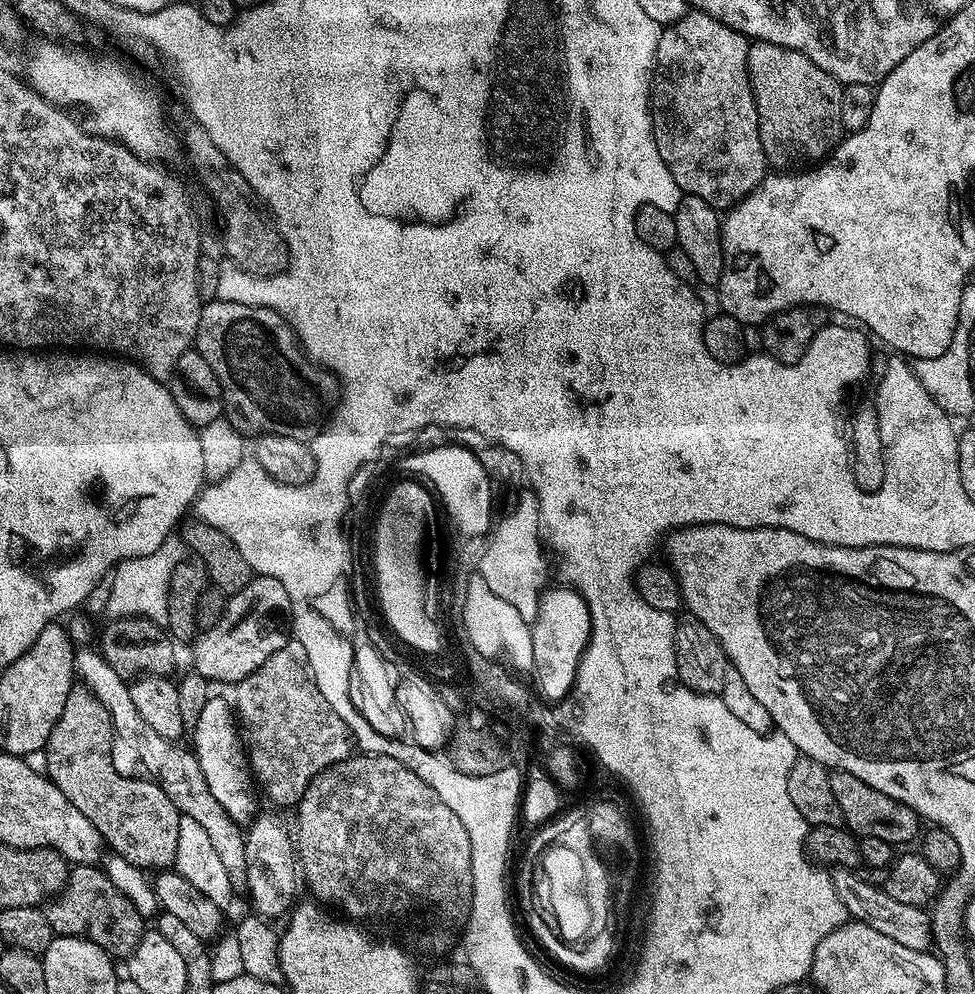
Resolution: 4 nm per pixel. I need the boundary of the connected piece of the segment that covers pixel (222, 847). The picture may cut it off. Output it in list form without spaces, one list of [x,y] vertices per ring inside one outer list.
[[[77,651],[76,674],[108,707],[108,712],[112,716],[114,770],[118,770],[118,774],[131,776],[138,780],[154,778],[155,783],[159,784],[161,790],[166,794],[166,798],[170,798],[170,802],[174,802],[180,815],[194,818],[194,822],[198,822],[198,826],[202,826],[202,830],[206,830],[206,835],[210,838],[210,843],[214,845],[218,859],[222,861],[222,866],[226,866],[226,874],[230,874],[230,878],[234,882],[247,881],[245,829],[239,828],[236,825],[237,817],[233,813],[227,812],[218,802],[218,798],[214,798],[214,794],[210,794],[210,786],[202,774],[202,766],[196,761],[195,751],[188,749],[187,752],[186,749],[179,748],[181,746],[179,743],[162,738],[162,734],[157,734],[154,730],[150,730],[150,726],[146,726],[146,718],[142,718],[142,714],[138,714],[138,710],[134,706],[134,698],[130,698],[130,687],[126,683],[125,677],[119,676],[107,664],[99,651]]]

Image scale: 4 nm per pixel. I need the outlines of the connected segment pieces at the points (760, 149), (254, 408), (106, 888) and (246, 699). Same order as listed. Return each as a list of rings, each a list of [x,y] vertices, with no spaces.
[[[689,10],[681,20],[667,25],[658,38],[658,50],[656,51],[656,63],[654,65],[654,87],[650,92],[652,133],[654,134],[654,142],[658,146],[658,154],[662,154],[664,170],[672,175],[674,182],[678,182],[681,193],[702,198],[702,202],[706,202],[711,208],[717,210],[727,210],[733,204],[747,198],[764,181],[764,177],[770,168],[768,160],[764,157],[764,147],[760,141],[760,123],[758,122],[756,99],[752,93],[752,83],[748,77],[749,43],[749,37],[743,36],[738,30],[718,22],[710,14],[695,10]]]
[[[217,298],[205,303],[200,309],[194,348],[206,362],[214,364],[214,374],[224,391],[228,420],[241,434],[250,434],[249,437],[285,436],[311,442],[326,427],[341,399],[342,389],[336,377],[309,359],[288,321],[269,308],[255,308],[235,298]]]
[[[90,864],[75,865],[68,873],[68,882],[43,905],[46,922],[57,936],[81,936],[106,950],[113,958],[127,958],[138,946],[146,929],[146,919],[118,890],[107,871]]]
[[[294,638],[289,639],[286,646],[282,646],[274,654],[270,654],[270,658],[266,658],[266,662],[262,662],[262,666],[258,666],[258,670],[254,670],[254,674],[250,674],[246,679],[240,680],[234,685],[236,692],[236,700],[234,699],[234,715],[238,721],[239,727],[242,729],[242,743],[246,749],[248,758],[248,767],[254,780],[260,783],[260,788],[273,800],[276,804],[292,804],[299,805],[302,797],[308,792],[310,782],[316,779],[321,772],[332,765],[347,760],[354,752],[354,737],[349,730],[346,722],[342,722],[342,718],[338,718],[336,709],[330,706],[330,702],[326,702],[326,698],[322,698],[322,690],[318,690],[316,679],[312,676],[312,670],[308,666],[308,655],[306,654],[306,646],[302,642],[298,642]]]

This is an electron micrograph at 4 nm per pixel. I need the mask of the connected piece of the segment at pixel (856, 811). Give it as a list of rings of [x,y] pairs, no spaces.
[[[829,771],[830,791],[842,809],[842,818],[849,832],[857,837],[882,838],[882,842],[890,842],[893,846],[908,844],[919,837],[922,832],[920,815],[910,806],[890,798],[890,794],[882,794],[882,790],[874,790],[874,786],[866,786],[862,778],[854,778],[849,772]]]

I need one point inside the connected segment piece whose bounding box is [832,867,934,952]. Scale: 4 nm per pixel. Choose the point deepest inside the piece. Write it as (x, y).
(913, 926)

